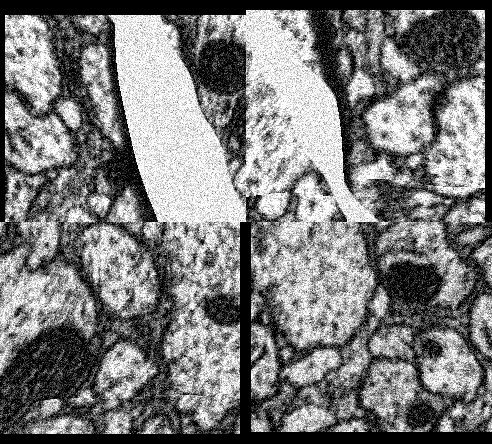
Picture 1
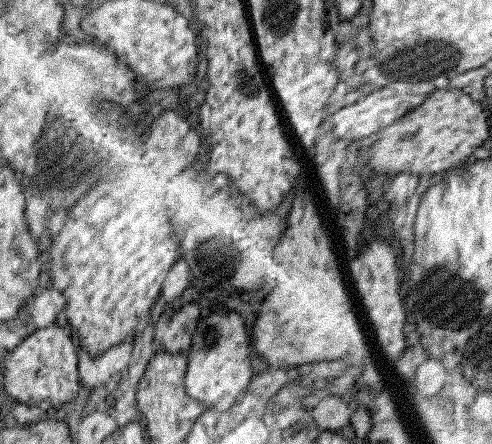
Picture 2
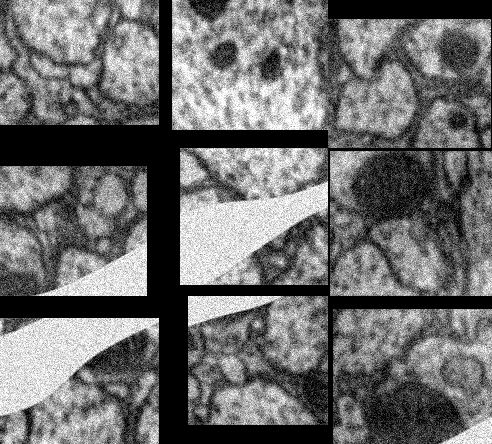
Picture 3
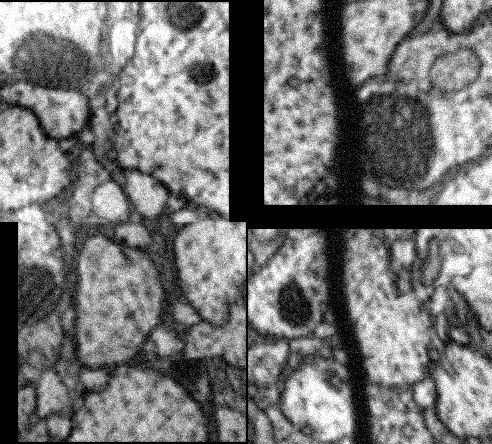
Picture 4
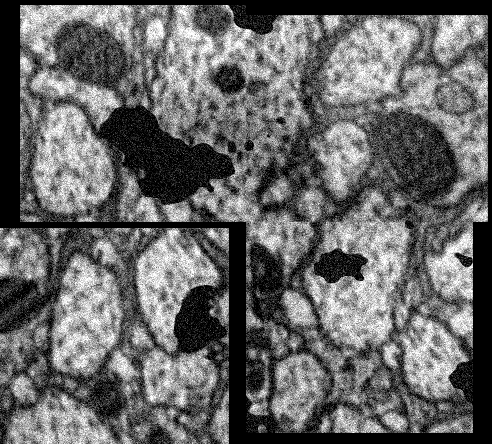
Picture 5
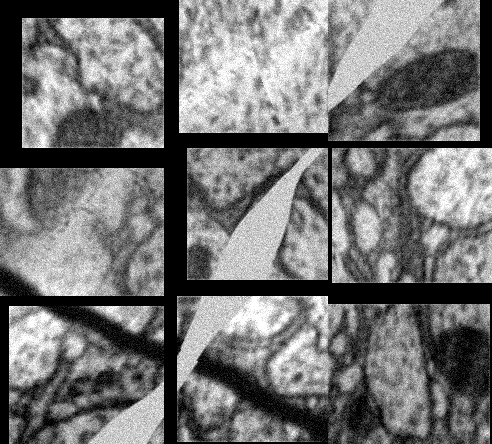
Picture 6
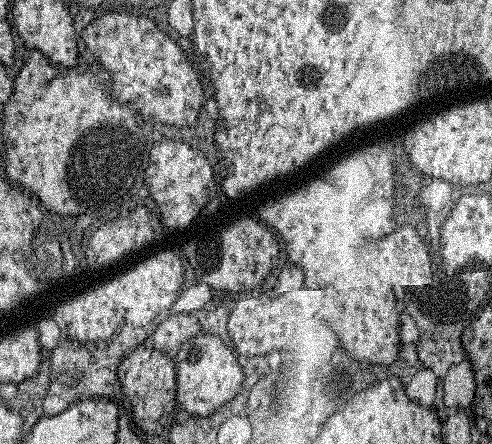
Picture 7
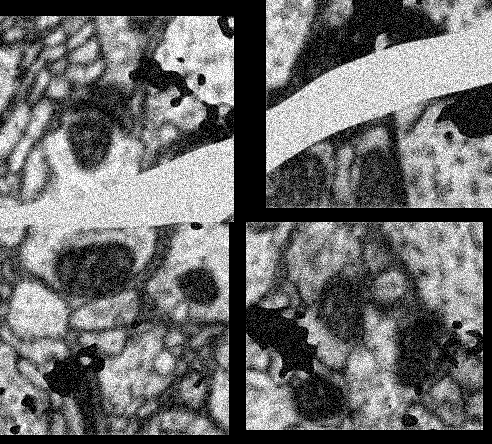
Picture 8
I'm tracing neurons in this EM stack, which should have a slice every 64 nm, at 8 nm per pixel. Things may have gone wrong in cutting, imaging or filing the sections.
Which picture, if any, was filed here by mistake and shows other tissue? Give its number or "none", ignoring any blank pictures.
8

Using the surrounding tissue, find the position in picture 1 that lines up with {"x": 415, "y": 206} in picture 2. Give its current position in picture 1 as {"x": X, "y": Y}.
{"x": 444, "y": 211}

